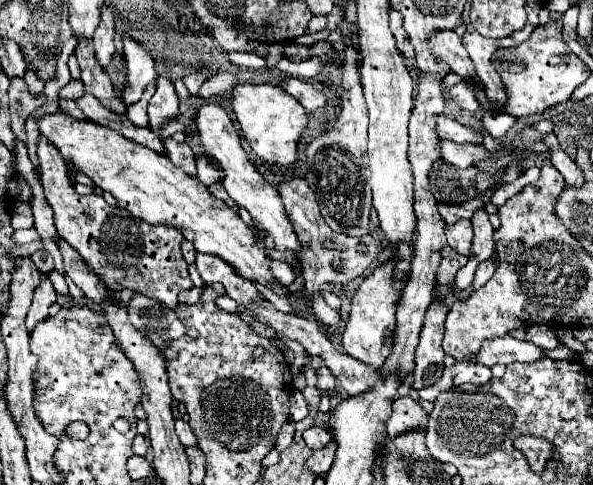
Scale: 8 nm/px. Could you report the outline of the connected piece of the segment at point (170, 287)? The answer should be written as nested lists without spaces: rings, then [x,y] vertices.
[[[39,142],[37,148],[41,162],[41,182],[45,188],[45,198],[55,212],[55,228],[59,236],[75,248],[81,258],[99,274],[105,286],[113,292],[131,288],[149,298],[163,300],[169,308],[177,306],[177,296],[181,290],[193,288],[187,262],[181,256],[183,234],[169,226],[151,226],[127,212],[121,206],[109,206],[103,196],[89,194],[79,196],[71,188],[71,180],[65,174],[65,160],[47,144]]]

